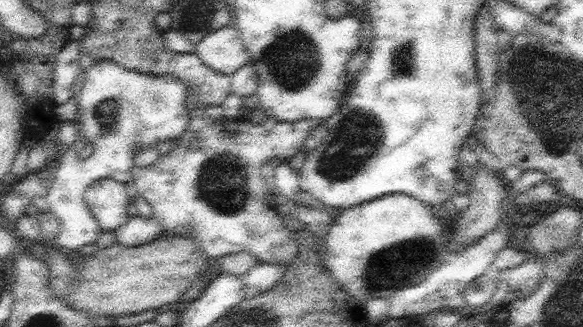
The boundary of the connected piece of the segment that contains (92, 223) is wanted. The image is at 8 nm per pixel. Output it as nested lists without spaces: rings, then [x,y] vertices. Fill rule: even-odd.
[[[100,59],[88,67],[78,95],[77,127],[81,143],[92,143],[94,152],[88,158],[79,157],[78,148],[65,153],[58,165],[54,181],[45,195],[50,210],[61,221],[59,232],[50,245],[65,251],[90,249],[100,237],[101,225],[85,200],[85,191],[94,180],[112,178],[132,184],[136,152],[156,143],[176,140],[189,122],[186,108],[189,85],[173,75],[151,75],[130,70]]]

